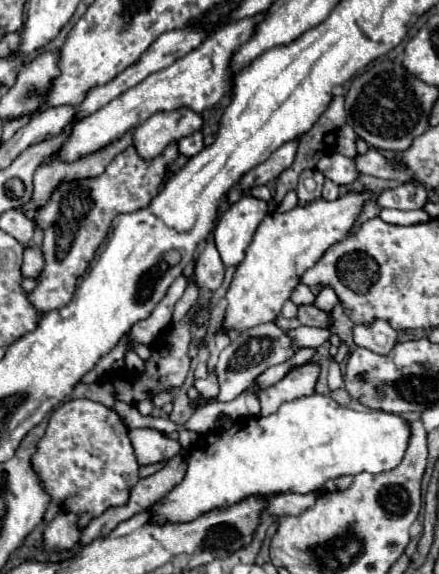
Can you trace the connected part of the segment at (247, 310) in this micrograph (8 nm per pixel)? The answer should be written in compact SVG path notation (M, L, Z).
M370 192L346 194L334 202L318 198L284 214L268 214L260 222L254 240L246 248L246 258L238 264L228 286L222 328L228 332L244 332L252 326L272 322L300 282L300 270L312 268L330 244L348 236L366 198L370 198Z

